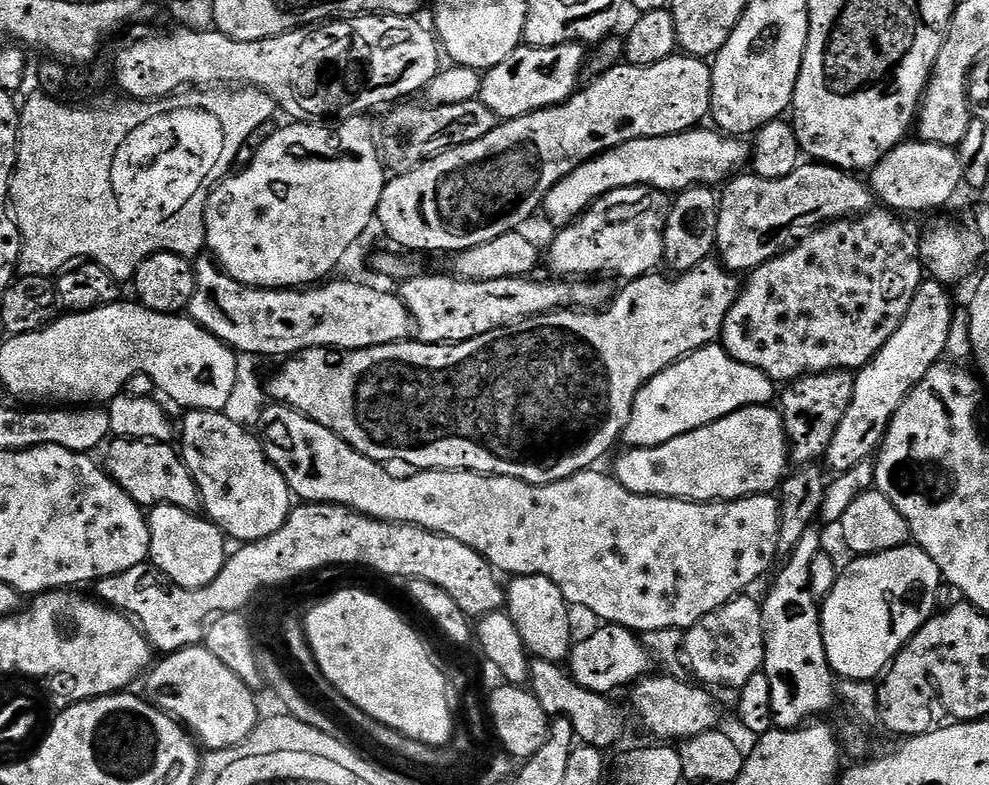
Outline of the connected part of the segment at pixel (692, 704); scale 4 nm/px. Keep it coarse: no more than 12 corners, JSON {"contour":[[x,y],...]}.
{"contour":[[637,680],[632,708],[660,742],[719,729],[707,687]]}

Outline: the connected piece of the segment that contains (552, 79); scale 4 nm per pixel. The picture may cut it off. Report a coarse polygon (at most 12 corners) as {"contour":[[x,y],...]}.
{"contour":[[582,44],[521,46],[483,73],[478,98],[501,121],[566,102]]}

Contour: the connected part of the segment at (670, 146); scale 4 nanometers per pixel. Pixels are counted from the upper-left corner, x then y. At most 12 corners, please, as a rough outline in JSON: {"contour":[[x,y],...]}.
{"contour":[[701,126],[622,142],[553,186],[543,215],[573,224],[614,190],[723,185],[747,139]]}

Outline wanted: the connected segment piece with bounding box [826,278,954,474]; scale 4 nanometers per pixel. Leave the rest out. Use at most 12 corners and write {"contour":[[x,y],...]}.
{"contour":[[925,279],[855,373],[826,453],[839,474],[879,449],[898,406],[945,359],[949,289]]}

